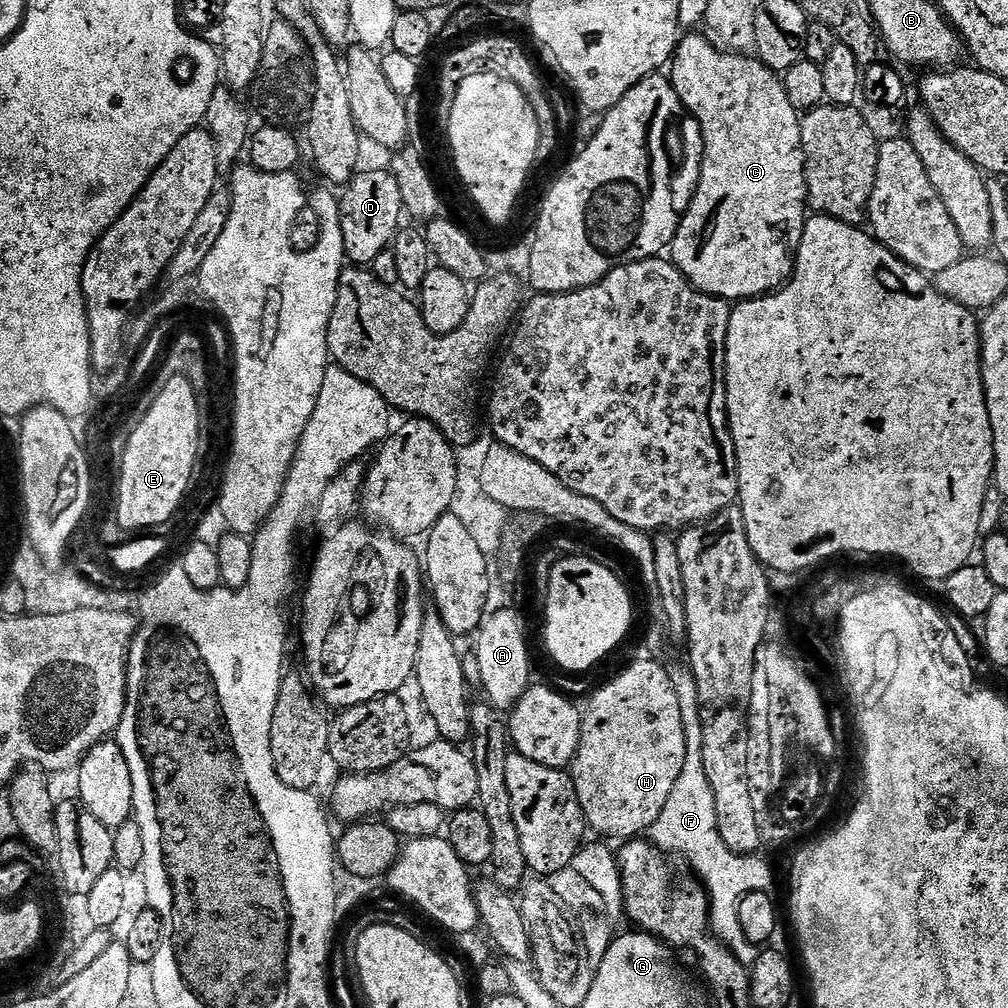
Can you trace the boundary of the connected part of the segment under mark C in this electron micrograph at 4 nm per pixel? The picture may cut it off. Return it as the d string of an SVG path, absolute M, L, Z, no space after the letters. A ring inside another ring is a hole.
M688 34L681 39L676 46L676 53L670 61L670 79L674 90L678 94L681 105L700 123L700 136L704 139L704 161L698 165L700 181L697 184L693 200L679 217L676 226L676 237L670 245L670 259L679 268L687 280L697 288L698 291L706 293L707 296L717 296L719 300L729 302L743 302L757 296L767 296L768 293L777 291L784 287L790 279L790 270L784 266L776 266L781 254L791 259L796 249L802 242L804 233L804 222L809 215L807 179L804 176L804 147L802 146L802 130L800 122L801 113L790 102L784 81L776 72L772 71L759 58L753 58L748 54L737 54L726 52L716 47L707 35Z

